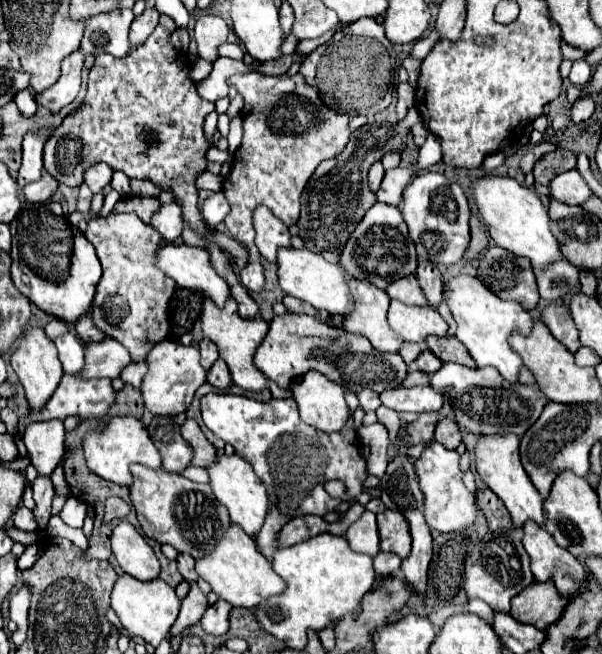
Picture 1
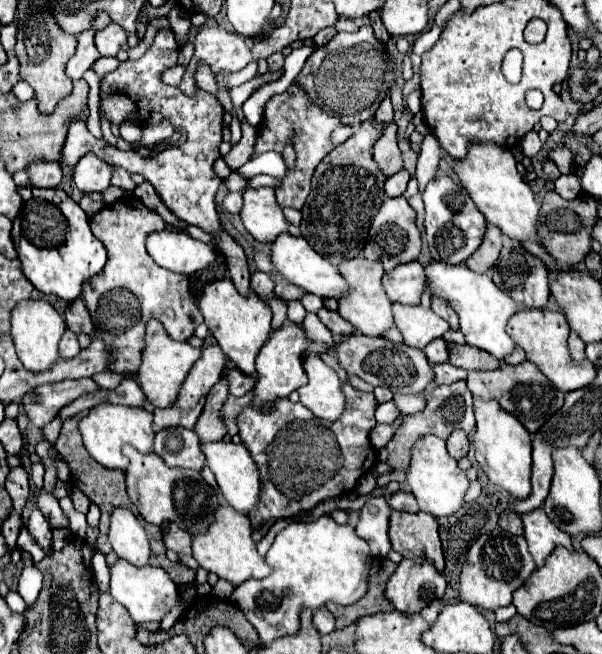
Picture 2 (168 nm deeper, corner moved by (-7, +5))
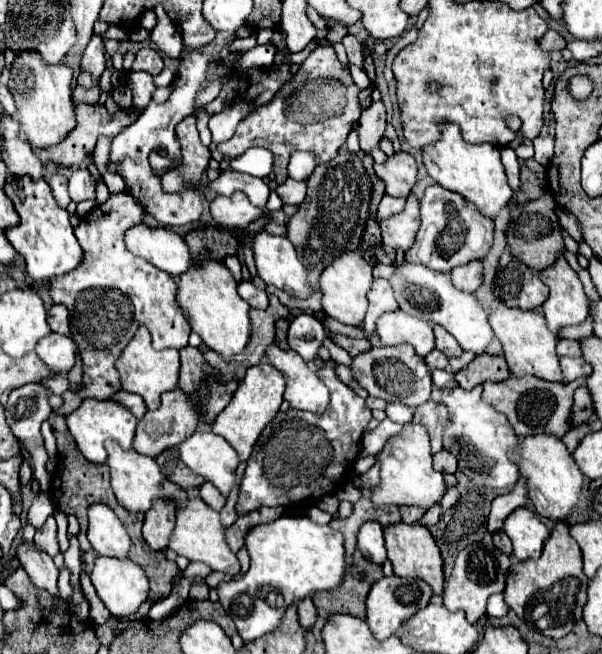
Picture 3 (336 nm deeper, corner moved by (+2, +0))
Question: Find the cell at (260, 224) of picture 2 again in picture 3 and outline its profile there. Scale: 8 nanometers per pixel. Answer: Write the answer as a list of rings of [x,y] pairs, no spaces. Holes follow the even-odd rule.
[[[240,191],[234,193],[232,197],[216,195],[216,199],[210,203],[210,213],[218,227],[238,229],[238,231],[246,231],[252,221],[264,217],[264,209],[252,205],[246,193]]]

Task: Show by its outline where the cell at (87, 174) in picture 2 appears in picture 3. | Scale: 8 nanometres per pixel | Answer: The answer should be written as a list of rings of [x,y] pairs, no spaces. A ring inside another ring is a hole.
[[[88,169],[72,171],[72,175],[68,179],[68,187],[70,187],[72,201],[76,201],[76,203],[94,199],[94,177],[90,175]]]

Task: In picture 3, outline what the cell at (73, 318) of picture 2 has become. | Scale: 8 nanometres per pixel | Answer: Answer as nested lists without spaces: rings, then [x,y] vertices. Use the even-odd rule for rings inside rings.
[[[52,305],[48,311],[48,325],[54,333],[70,335],[70,313],[64,305]]]

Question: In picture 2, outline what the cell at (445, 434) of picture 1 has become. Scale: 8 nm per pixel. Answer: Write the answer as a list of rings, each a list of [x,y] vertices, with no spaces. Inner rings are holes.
[[[453,432],[447,438],[447,452],[455,460],[461,460],[463,456],[467,456],[467,452],[469,452],[469,438],[467,438],[467,434],[465,432]]]

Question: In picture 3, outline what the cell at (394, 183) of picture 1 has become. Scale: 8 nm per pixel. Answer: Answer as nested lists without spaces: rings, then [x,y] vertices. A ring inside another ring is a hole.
[[[394,153],[384,163],[374,165],[376,175],[386,183],[386,193],[392,197],[408,197],[416,183],[416,161],[410,153]]]

